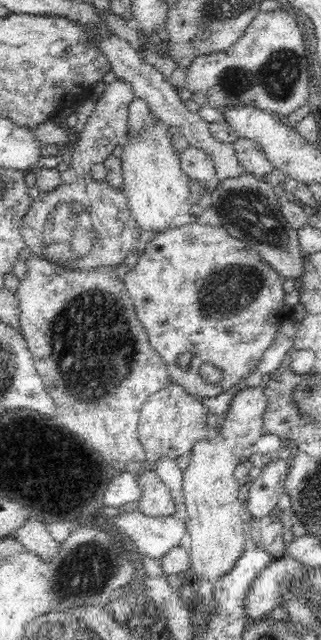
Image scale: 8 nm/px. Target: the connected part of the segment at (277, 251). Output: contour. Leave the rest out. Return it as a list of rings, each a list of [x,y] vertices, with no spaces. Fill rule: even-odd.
[[[250,173],[242,174],[239,178],[220,182],[217,189],[210,193],[212,208],[216,211],[218,217],[220,217],[220,221],[222,221],[221,226],[230,235],[243,240],[248,247],[259,252],[261,258],[278,272],[280,279],[284,282],[288,278],[298,280],[303,276],[305,256],[300,248],[297,230],[288,225],[284,214],[281,212],[282,199],[280,198],[280,194],[278,190],[273,189],[270,184],[265,182],[263,176],[254,176]]]

